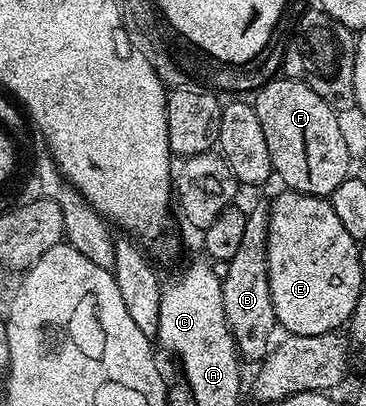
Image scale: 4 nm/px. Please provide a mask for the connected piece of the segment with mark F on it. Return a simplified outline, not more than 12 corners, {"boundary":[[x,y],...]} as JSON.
{"boundary":[[277,75],[255,90],[272,172],[331,198],[350,176],[337,110]]}

